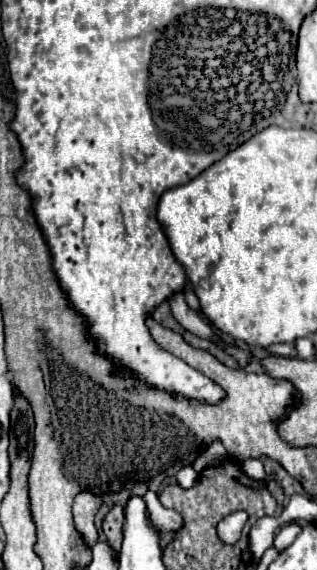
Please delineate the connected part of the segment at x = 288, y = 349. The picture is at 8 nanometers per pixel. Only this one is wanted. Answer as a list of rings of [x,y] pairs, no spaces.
[[[276,344],[266,349],[268,354],[281,356],[281,357],[295,357],[296,350],[294,344]]]

